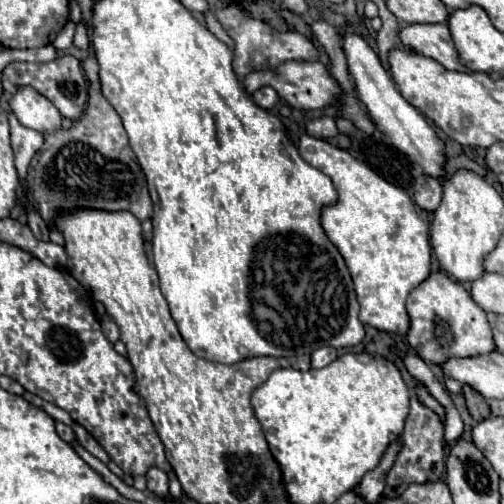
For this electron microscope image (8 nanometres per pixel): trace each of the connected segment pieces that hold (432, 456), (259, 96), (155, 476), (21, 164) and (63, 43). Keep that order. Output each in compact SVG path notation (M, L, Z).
M411 396L411 412L405 420L405 430L401 434L401 448L397 452L397 458L387 472L385 478L385 490L383 498L399 498L411 484L425 484L439 480L445 468L445 442L443 442L443 422L439 416L425 408L415 396Z
M259 88L251 98L253 98L255 104L259 104L265 110L273 108L277 104L277 100L279 100L279 96L277 96L277 92L273 88Z
M151 468L147 472L147 490L159 498L169 498L169 480L167 474L159 468Z
M9 118L9 124L11 124L11 146L15 152L15 167L19 172L19 178L23 180L27 176L27 166L31 158L41 148L41 136L21 126L15 118Z
M67 22L65 24L65 28L57 34L57 38L55 38L55 42L53 42L53 46L57 48L57 50L67 50L71 44L73 44L73 34L75 34L75 22Z

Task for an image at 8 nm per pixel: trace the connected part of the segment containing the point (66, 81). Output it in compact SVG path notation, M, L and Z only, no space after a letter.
M61 56L47 64L29 64L29 62L11 62L3 70L3 88L7 94L15 94L21 88L33 88L61 112L61 116L69 120L77 120L83 114L87 102L87 82L81 70L81 62L73 56Z

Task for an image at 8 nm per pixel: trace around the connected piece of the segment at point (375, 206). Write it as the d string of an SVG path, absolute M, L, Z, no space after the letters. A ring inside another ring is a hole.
M301 136L299 152L307 164L327 174L339 194L339 200L335 206L329 206L323 210L321 224L325 228L325 234L329 240L337 246L341 252L353 284L357 302L361 304L359 320L367 326L373 326L383 332L391 334L407 334L409 330L409 314L405 310L405 300L409 292L419 286L429 274L431 274L431 246L429 246L429 226L423 222L415 210L413 200L397 186L383 180L379 174L375 174L366 162L354 157L350 152L345 152L337 146L331 146L325 140L317 140L313 136Z

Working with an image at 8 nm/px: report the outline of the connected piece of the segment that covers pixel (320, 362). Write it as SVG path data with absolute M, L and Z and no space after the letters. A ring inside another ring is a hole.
M323 346L323 348L319 348L319 350L313 352L311 366L313 368L323 368L323 366L331 364L335 358L337 358L337 350L333 346Z

